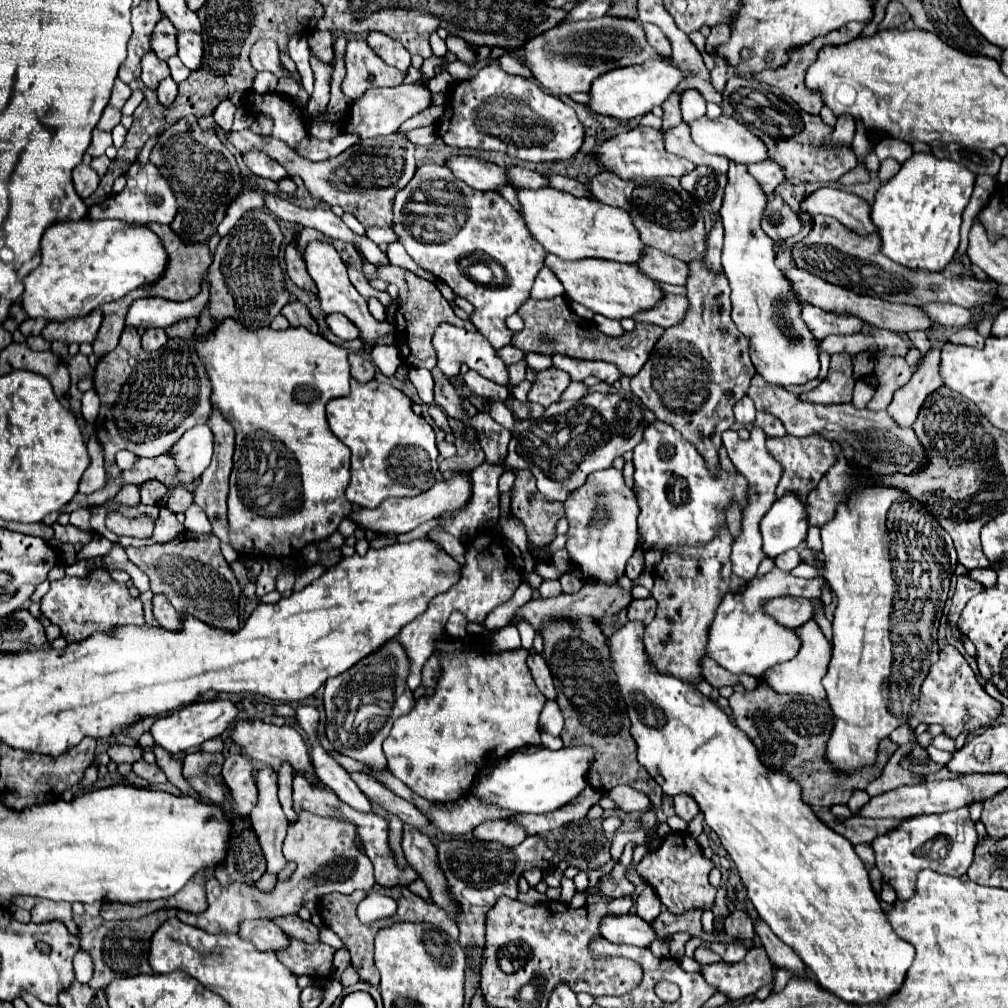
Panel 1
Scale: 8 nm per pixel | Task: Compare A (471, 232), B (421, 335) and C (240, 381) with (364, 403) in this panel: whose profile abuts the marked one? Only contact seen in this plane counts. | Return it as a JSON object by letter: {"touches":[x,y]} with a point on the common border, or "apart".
{"A":"apart","B":"apart","C":{"touches":[342,441]}}

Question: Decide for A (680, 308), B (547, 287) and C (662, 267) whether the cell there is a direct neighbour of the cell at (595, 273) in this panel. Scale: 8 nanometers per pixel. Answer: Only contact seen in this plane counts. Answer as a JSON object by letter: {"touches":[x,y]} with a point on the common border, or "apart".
{"A":{"touches":[651,307]},"B":{"touches":[556,277]},"C":{"touches":[646,273]}}

